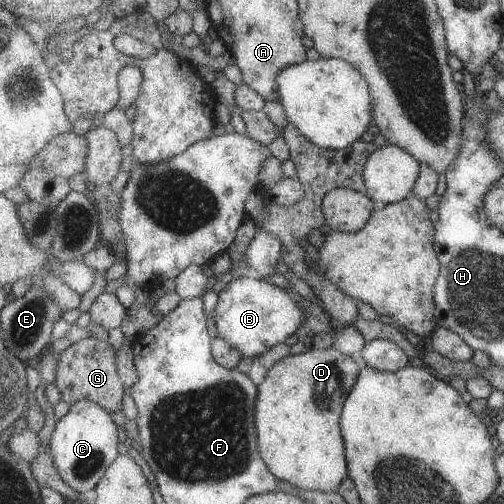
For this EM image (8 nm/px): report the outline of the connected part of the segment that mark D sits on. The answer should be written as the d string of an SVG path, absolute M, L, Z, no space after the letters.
M309 349L304 354L296 356L287 356L280 361L277 361L265 376L265 380L258 386L258 402L256 412L256 428L259 442L259 451L261 456L265 458L268 468L273 472L273 475L282 481L290 483L295 488L306 489L307 491L338 491L339 486L345 481L345 478L350 477L348 470L348 459L346 458L346 449L344 436L341 431L341 418L344 413L344 405L347 402L347 397L351 394L351 390L357 385L357 380L360 378L361 368L355 364L355 360L351 356L342 354L334 349Z

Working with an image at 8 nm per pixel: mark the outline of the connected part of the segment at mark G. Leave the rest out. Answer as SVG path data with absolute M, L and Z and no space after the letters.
M87 337L57 357L55 385L63 399L71 405L84 399L105 408L109 413L121 410L120 400L125 385L118 372L114 345L110 340L102 342L95 337Z

